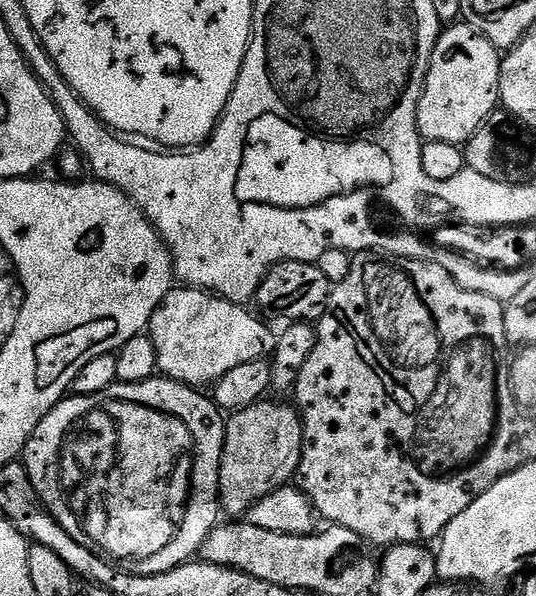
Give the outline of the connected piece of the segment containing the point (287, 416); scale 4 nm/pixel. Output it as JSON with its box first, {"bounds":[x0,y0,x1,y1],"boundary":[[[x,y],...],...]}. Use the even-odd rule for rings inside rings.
{"bounds":[218,399,302,519],"boundary":[[[263,399],[233,414],[226,422],[226,438],[220,463],[218,500],[227,518],[242,519],[264,495],[291,484],[302,458],[302,419],[293,404],[273,405]]]}

